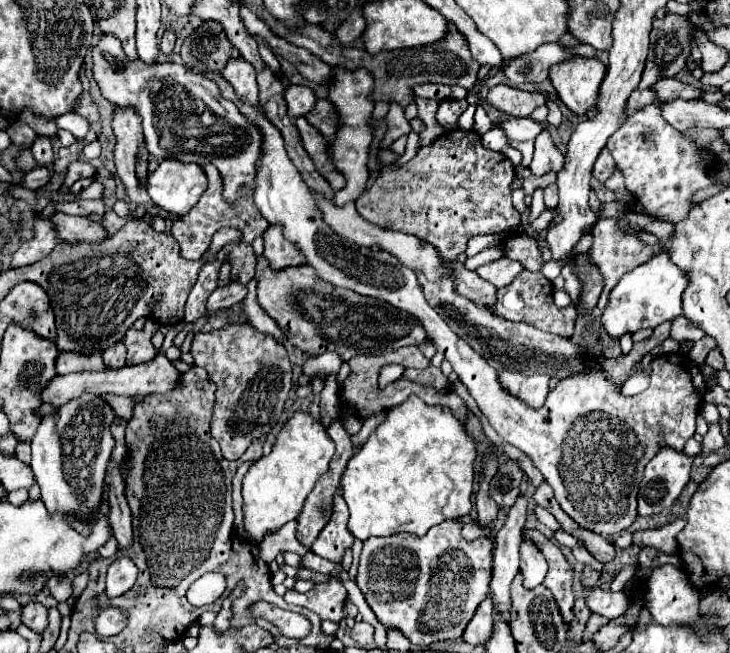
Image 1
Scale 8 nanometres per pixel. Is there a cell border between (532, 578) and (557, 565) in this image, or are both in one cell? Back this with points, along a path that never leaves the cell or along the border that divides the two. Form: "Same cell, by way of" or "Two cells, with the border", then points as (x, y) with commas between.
Two cells, with the border (523, 540), (528, 540), (531, 544), (534, 544), (535, 548), (542, 552), (548, 564), (548, 572), (542, 584)

